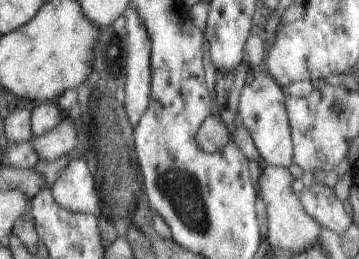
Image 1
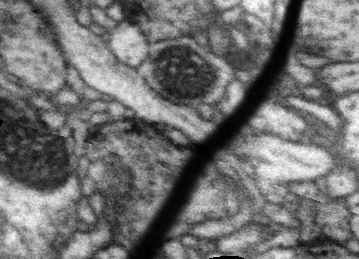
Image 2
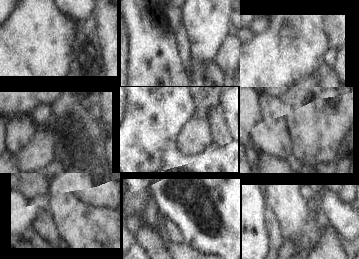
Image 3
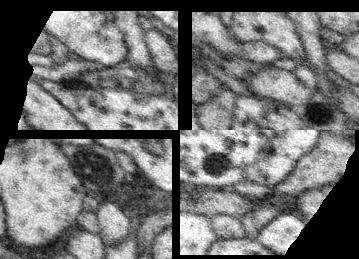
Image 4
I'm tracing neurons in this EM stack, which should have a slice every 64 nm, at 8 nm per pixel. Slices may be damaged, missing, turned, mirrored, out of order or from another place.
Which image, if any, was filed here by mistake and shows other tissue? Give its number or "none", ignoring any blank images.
2

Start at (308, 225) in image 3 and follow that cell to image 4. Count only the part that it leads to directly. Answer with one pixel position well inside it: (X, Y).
(273, 83)

